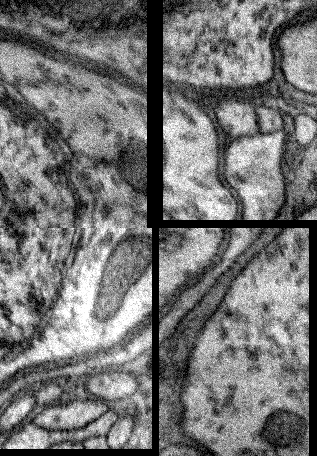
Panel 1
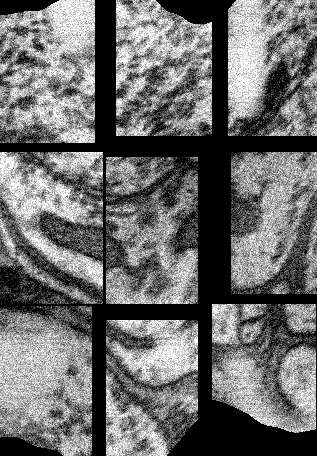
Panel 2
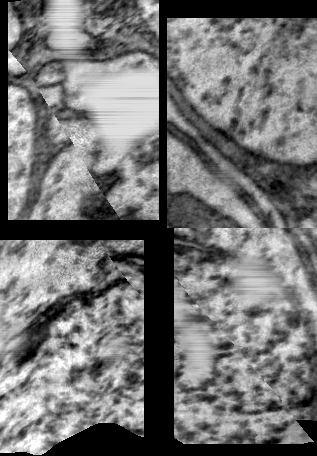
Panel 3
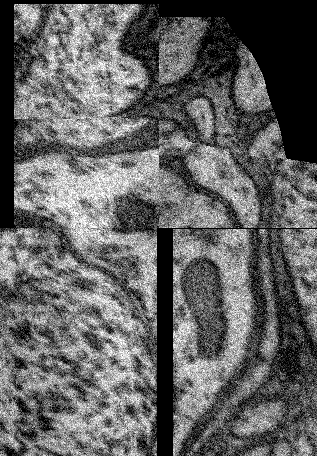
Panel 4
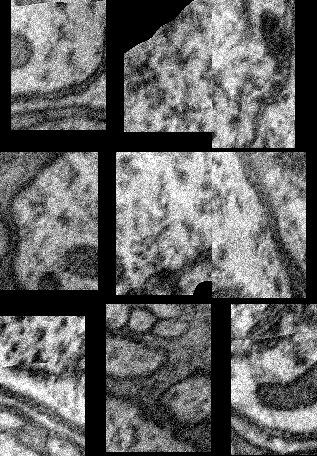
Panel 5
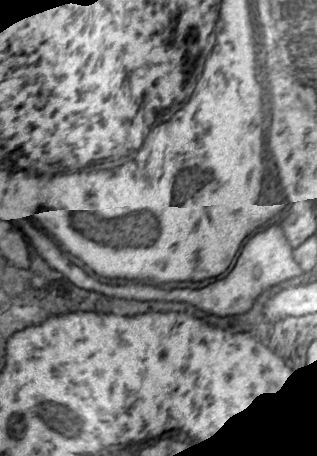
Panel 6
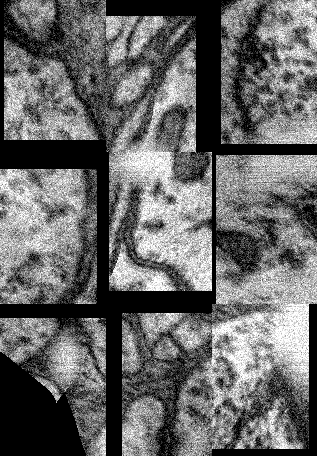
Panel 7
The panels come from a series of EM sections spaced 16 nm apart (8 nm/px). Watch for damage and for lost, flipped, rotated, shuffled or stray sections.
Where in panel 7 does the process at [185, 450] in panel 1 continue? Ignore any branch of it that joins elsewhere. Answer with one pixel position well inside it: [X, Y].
[33, 8]

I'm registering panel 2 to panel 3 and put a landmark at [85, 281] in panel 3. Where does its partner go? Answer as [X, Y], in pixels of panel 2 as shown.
[190, 178]

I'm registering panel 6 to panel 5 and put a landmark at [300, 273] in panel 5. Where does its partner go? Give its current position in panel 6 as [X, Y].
[276, 170]

